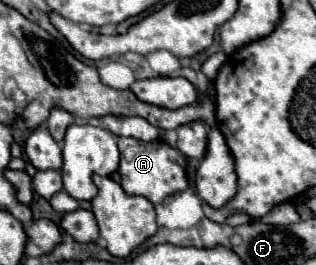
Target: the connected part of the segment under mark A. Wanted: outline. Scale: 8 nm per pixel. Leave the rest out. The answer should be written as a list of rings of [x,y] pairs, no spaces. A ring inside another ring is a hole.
[[[117,137],[117,145],[121,151],[121,187],[125,191],[131,191],[131,195],[147,195],[147,199],[151,199],[153,205],[159,205],[165,197],[187,189],[187,159],[171,145],[163,141],[143,143],[131,137]]]

